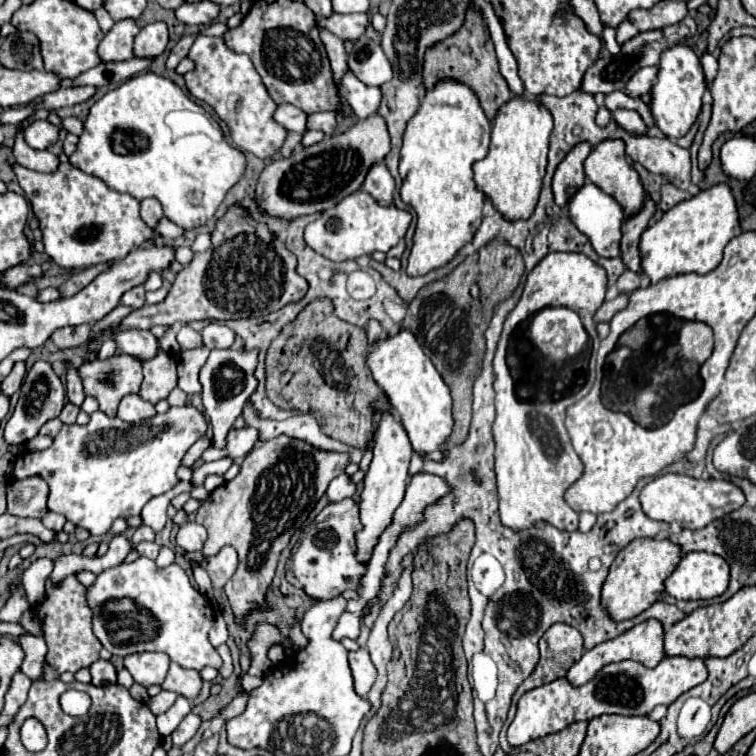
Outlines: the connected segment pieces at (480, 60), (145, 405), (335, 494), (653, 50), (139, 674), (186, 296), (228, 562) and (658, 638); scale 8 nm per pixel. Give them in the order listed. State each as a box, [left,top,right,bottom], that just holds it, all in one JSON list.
[[423,12,513,120],[117,394,157,422],[327,474,355,502],[581,16,697,94],[125,652,169,688],[115,206,307,328],[207,546,237,590],[567,618,665,686]]

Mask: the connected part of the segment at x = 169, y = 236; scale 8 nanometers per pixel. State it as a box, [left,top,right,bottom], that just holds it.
[155,218,185,242]

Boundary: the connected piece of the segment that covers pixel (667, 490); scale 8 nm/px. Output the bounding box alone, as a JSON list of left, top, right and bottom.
[641,474,745,528]

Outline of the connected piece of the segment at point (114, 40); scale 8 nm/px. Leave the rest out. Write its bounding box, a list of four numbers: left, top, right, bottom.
[99,20,141,62]

